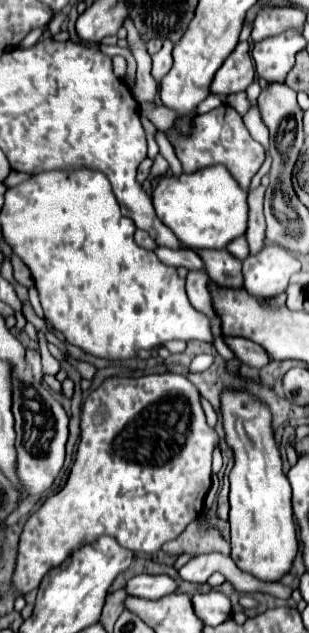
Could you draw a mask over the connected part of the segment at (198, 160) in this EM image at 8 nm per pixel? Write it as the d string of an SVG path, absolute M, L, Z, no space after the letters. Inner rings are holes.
M222 104L222 106L210 110L202 116L196 116L194 124L196 126L194 126L194 132L190 136L178 136L174 130L168 130L168 140L174 144L176 156L182 162L184 172L194 174L202 168L222 164L230 170L230 174L236 178L236 182L244 190L248 190L248 184L250 184L252 176L260 170L260 166L266 160L266 150L260 142L252 140L252 136L248 134L240 114L232 106Z

